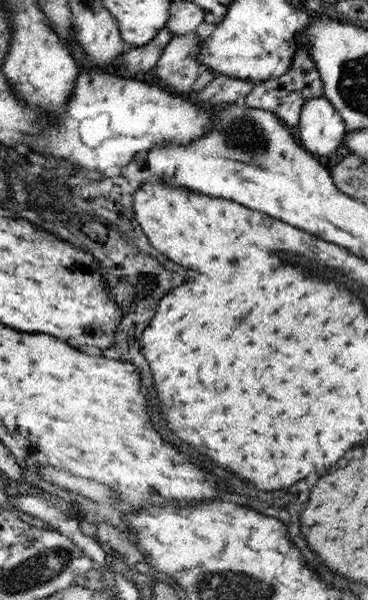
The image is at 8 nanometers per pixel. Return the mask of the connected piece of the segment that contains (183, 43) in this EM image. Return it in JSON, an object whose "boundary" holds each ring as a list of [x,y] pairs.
{"boundary":[[[198,32],[172,37],[147,77],[148,82],[174,94],[190,95],[192,85],[204,69],[196,60],[200,43],[202,37]]]}

